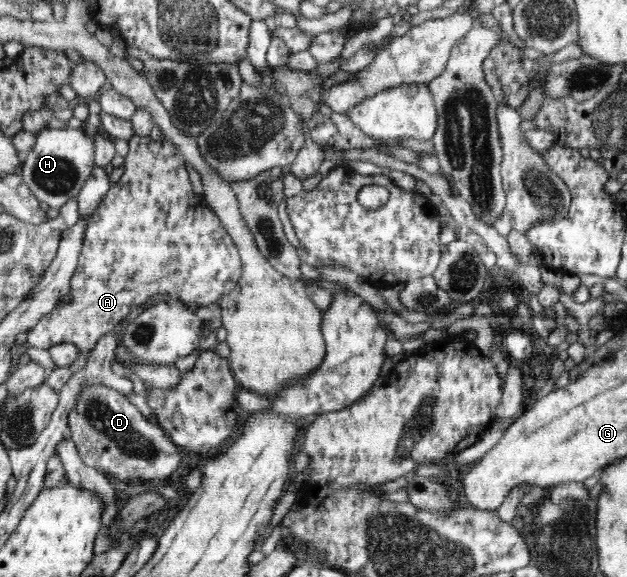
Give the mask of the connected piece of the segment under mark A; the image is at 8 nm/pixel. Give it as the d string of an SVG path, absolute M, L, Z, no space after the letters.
M139 135L128 142L129 154L123 165L125 173L105 194L94 219L85 229L83 249L70 280L71 301L56 306L27 332L27 347L51 349L53 345L65 342L77 345L79 357L68 366L73 374L85 367L99 338L123 321L135 307L156 298L174 297L181 298L192 308L215 304L221 296L237 287L243 273L238 247L213 209L206 204L205 197L195 193L185 171L185 160L176 152L173 143L163 137L160 141L153 141L149 136Z

